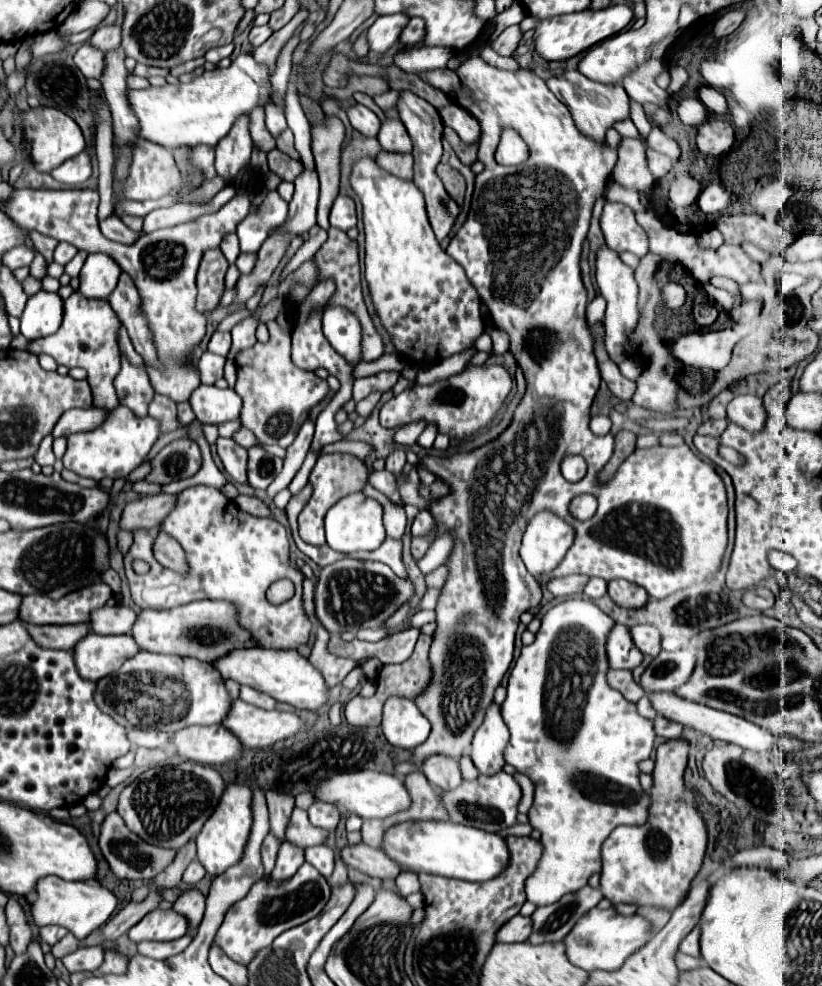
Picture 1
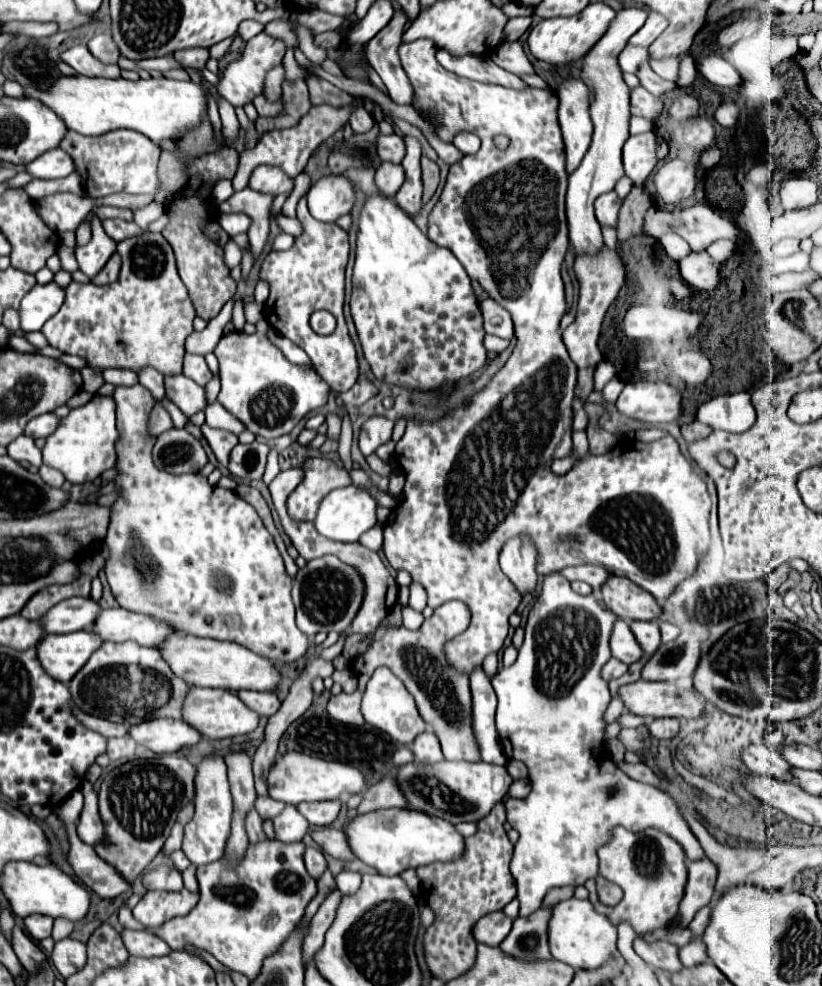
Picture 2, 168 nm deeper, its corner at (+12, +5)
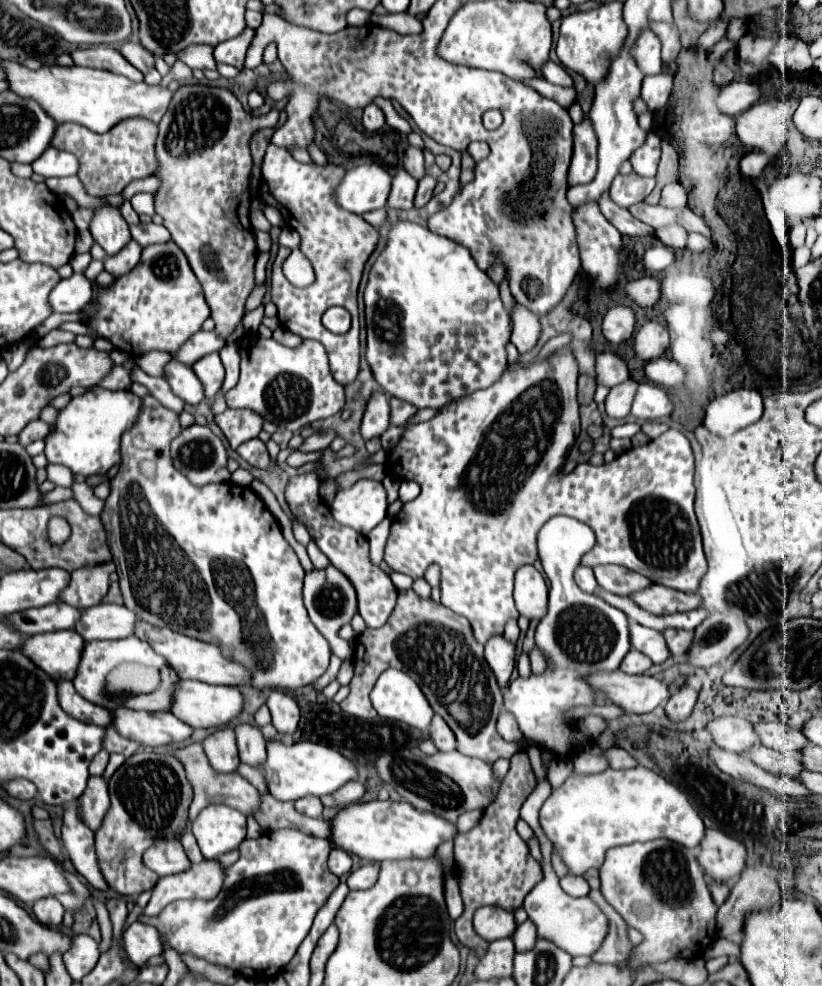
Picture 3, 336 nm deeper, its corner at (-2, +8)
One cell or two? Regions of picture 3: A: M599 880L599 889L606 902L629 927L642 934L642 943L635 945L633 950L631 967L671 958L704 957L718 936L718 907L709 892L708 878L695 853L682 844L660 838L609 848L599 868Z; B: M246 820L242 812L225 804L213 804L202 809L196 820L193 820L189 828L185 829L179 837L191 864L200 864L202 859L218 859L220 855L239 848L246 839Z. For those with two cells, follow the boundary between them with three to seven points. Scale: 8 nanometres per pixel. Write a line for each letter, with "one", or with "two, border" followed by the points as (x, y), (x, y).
A: one
B: two, border (189, 826), (196, 842), (204, 858)

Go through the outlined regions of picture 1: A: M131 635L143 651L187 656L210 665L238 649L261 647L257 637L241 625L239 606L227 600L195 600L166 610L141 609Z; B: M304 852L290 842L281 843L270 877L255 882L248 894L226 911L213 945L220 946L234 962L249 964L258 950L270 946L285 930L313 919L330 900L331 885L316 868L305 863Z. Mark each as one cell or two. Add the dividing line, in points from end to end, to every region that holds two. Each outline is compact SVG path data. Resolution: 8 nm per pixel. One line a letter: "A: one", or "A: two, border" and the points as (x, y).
A: one
B: two, border (304, 862), (289, 878), (282, 882), (273, 882), (267, 878)

